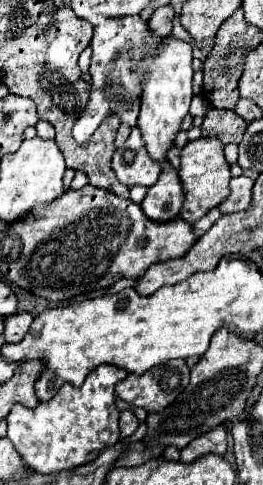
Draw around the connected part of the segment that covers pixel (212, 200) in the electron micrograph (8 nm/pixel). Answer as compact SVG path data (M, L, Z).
M202 137L198 141L190 141L182 151L182 165L180 165L180 179L184 185L186 201L182 207L180 217L186 223L196 223L202 219L212 207L218 207L230 195L230 165L224 157L224 145L216 137Z

